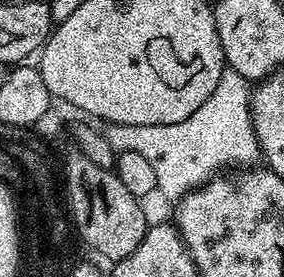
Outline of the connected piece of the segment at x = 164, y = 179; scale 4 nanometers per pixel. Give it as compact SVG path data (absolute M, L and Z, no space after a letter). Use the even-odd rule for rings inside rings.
M225 66L210 99L181 123L108 125L103 135L115 154L135 151L145 156L157 175L159 196L174 203L227 170L224 169L227 166L246 169L259 160L260 144L253 129L251 90L251 84L244 76Z

